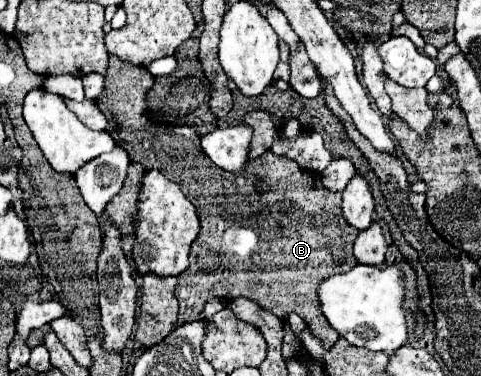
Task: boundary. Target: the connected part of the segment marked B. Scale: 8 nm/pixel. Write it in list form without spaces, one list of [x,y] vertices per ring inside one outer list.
[[[111,55],[109,69],[105,75],[105,89],[97,97],[97,105],[103,111],[103,115],[109,119],[107,133],[111,133],[117,145],[127,149],[131,161],[137,161],[147,169],[157,169],[165,177],[175,181],[183,189],[187,199],[197,207],[197,213],[201,217],[201,231],[199,231],[199,237],[195,239],[195,245],[191,245],[191,255],[189,255],[191,269],[179,275],[179,285],[177,285],[179,315],[173,327],[181,327],[183,323],[201,319],[203,307],[211,297],[219,297],[227,301],[235,297],[245,297],[255,301],[263,311],[271,311],[281,321],[285,321],[289,313],[297,313],[299,317],[305,319],[309,329],[313,329],[313,333],[325,345],[333,345],[339,339],[339,333],[329,325],[327,317],[323,315],[317,289],[327,277],[335,273],[345,273],[359,263],[353,255],[353,243],[357,239],[357,233],[355,233],[355,227],[351,227],[343,217],[341,193],[327,189],[323,185],[321,173],[301,171],[293,159],[289,159],[287,155],[277,155],[271,149],[267,149],[261,157],[253,159],[251,163],[251,171],[263,173],[263,177],[271,181],[271,189],[267,189],[267,193],[255,193],[255,189],[245,193],[243,187],[251,187],[251,181],[247,181],[243,173],[235,175],[219,169],[203,153],[199,143],[201,135],[197,135],[193,125],[169,125],[169,123],[157,121],[149,113],[147,91],[151,89],[153,81],[155,77],[147,69],[135,67]]]

